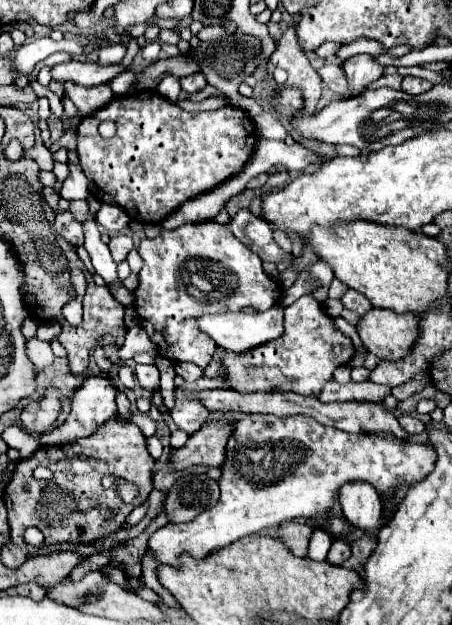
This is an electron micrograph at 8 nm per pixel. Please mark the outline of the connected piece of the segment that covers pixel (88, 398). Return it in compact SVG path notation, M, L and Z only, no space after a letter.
M100 376L88 378L76 390L76 394L72 398L72 412L66 418L66 422L60 428L56 428L52 434L44 434L40 443L45 446L76 442L76 440L80 440L84 436L94 434L104 422L108 422L110 418L116 418L116 416L118 416L118 410L116 410L116 388L110 384L108 378L100 378Z

